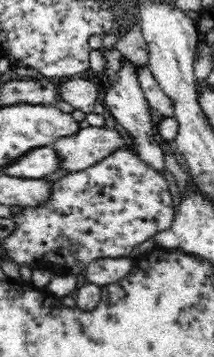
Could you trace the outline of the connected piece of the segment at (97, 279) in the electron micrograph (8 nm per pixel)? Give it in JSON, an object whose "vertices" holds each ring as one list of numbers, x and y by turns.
{"vertices":[[133,256,128,257,107,257,91,261,84,269,88,283,105,286,119,281,133,268]]}

